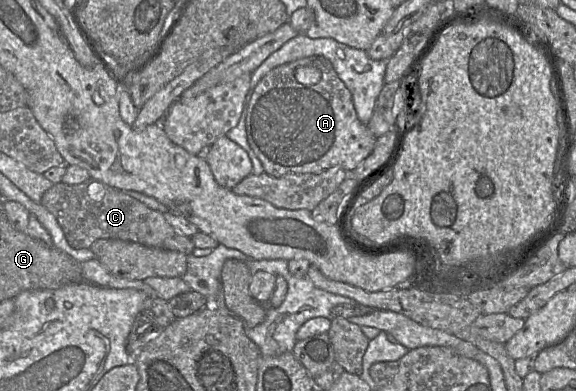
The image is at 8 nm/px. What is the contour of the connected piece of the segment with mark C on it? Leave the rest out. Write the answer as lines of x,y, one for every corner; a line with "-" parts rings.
92,178
75,185
62,181
54,184
44,193
40,204
56,217
67,242
75,249
88,249
98,239
130,241
148,247
178,251
185,255
192,254
195,249
191,238
172,227
163,213

